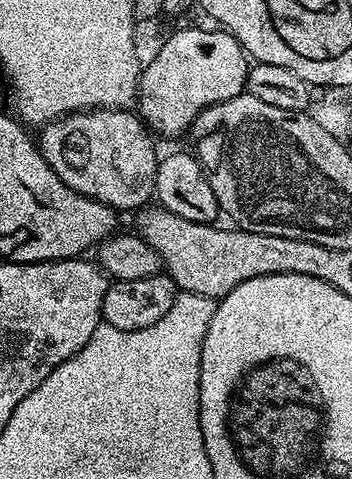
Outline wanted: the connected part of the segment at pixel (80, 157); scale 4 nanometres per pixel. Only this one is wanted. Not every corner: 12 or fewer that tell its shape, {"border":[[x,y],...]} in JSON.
{"border":[[132,110],[52,119],[41,156],[118,213],[154,198],[159,154]]}

